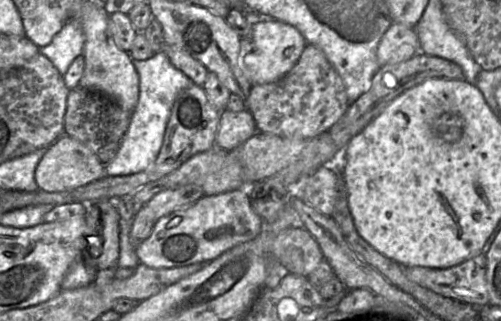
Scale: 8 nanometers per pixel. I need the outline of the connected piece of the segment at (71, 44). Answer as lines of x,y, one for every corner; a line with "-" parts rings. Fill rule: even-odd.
78,17
68,21
39,52
47,57
63,76
73,60
83,54
85,35

